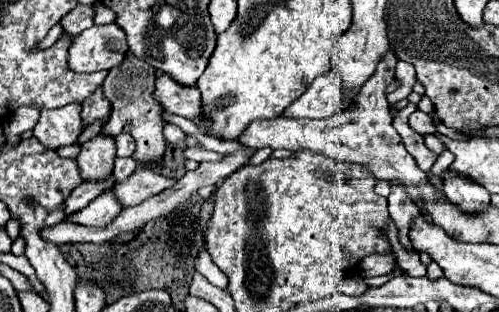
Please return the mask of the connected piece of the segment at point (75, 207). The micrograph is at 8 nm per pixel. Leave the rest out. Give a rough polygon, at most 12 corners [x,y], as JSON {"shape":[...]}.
{"shape":[[113,175],[105,183],[83,181],[65,203],[65,213],[87,207],[95,197],[113,187]]}

